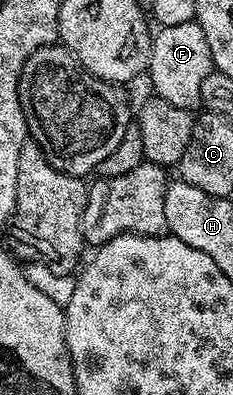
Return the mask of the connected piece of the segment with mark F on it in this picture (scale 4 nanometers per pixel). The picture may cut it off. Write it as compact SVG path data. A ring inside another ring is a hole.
M194 20L183 22L180 26L159 27L150 41L150 62L148 77L153 95L164 98L164 102L172 102L172 106L198 110L202 108L200 86L204 86L204 78L214 68L214 59L208 50L208 38L204 38L204 30Z

